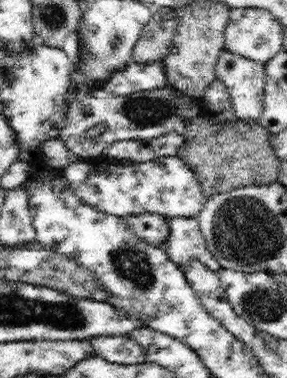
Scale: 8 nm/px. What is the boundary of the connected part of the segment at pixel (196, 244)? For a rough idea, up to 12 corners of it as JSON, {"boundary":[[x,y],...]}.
{"boundary":[[170,218],[169,241],[161,248],[180,269],[189,258],[215,272],[196,218]]}

